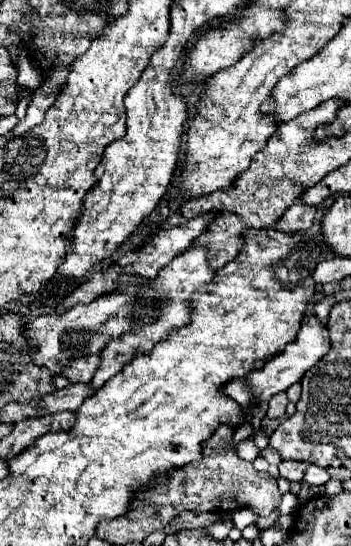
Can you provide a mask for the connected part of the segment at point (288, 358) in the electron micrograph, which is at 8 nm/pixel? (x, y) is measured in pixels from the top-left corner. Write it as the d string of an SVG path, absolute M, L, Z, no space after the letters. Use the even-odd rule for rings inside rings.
M313 314L313 316L305 316L303 322L301 322L301 330L297 334L297 340L291 342L289 346L285 346L285 350L281 354L277 354L273 360L269 360L261 370L257 372L251 372L247 376L247 380L233 380L229 382L223 390L227 396L231 396L235 402L239 402L245 410L249 410L249 402L251 398L255 396L257 402L255 402L255 408L251 408L251 424L255 426L255 430L259 428L261 424L261 418L267 414L267 402L271 396L279 394L279 392L285 392L291 384L295 382L301 382L303 374L315 366L325 354L329 352L329 334L327 334L327 326Z

